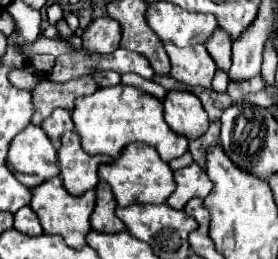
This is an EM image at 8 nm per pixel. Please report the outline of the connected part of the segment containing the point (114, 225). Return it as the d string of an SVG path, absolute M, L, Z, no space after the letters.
M100 181L96 185L96 207L94 213L90 217L90 225L94 231L100 233L118 233L124 231L124 223L114 215L116 209L116 201L114 195L110 191L110 185L106 181Z

